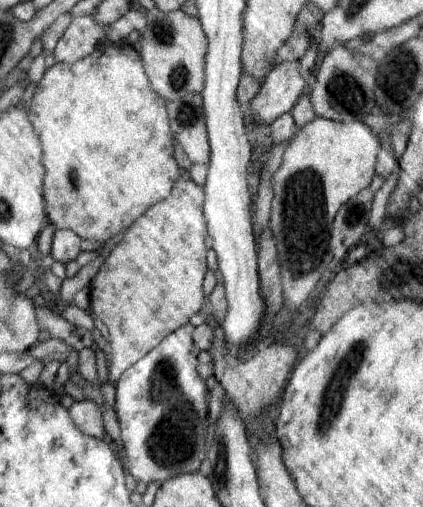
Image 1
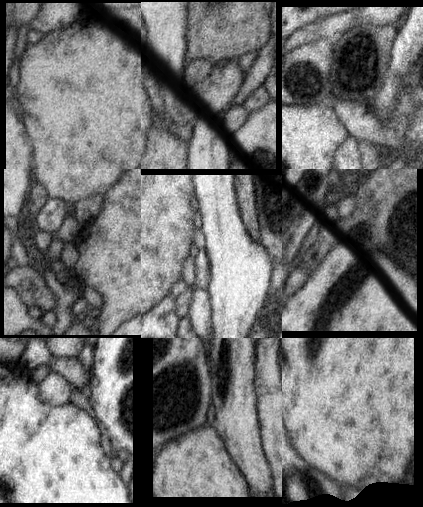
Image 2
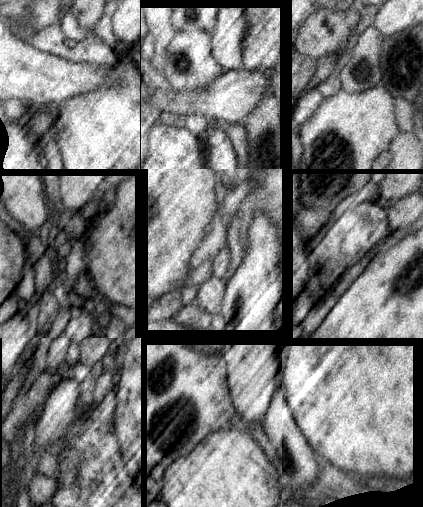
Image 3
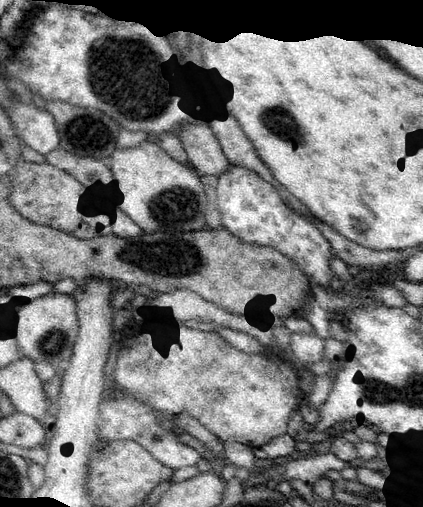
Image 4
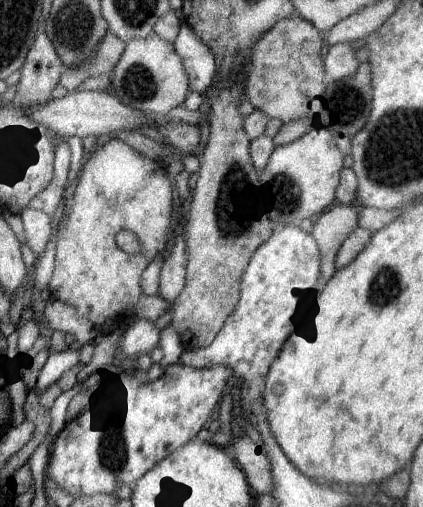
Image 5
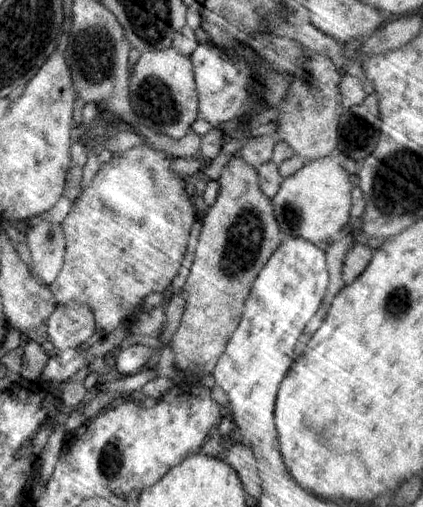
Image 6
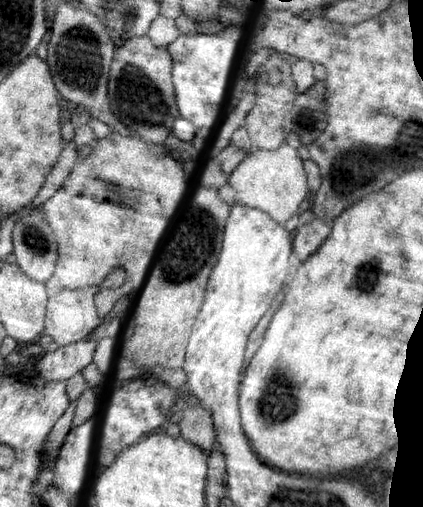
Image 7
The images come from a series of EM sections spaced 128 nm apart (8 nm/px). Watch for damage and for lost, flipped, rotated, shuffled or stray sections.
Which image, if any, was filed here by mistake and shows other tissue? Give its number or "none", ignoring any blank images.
none

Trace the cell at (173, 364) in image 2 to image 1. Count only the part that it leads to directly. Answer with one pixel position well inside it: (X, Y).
(162, 406)

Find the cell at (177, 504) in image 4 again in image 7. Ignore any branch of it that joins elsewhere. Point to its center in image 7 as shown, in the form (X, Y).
(20, 302)

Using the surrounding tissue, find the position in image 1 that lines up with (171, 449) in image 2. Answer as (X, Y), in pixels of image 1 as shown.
(164, 491)

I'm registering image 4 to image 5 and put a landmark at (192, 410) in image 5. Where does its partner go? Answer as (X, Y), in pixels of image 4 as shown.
(380, 322)

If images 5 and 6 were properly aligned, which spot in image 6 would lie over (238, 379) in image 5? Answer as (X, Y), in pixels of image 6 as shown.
(247, 400)

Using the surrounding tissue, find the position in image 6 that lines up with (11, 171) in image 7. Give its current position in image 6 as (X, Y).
(25, 175)

